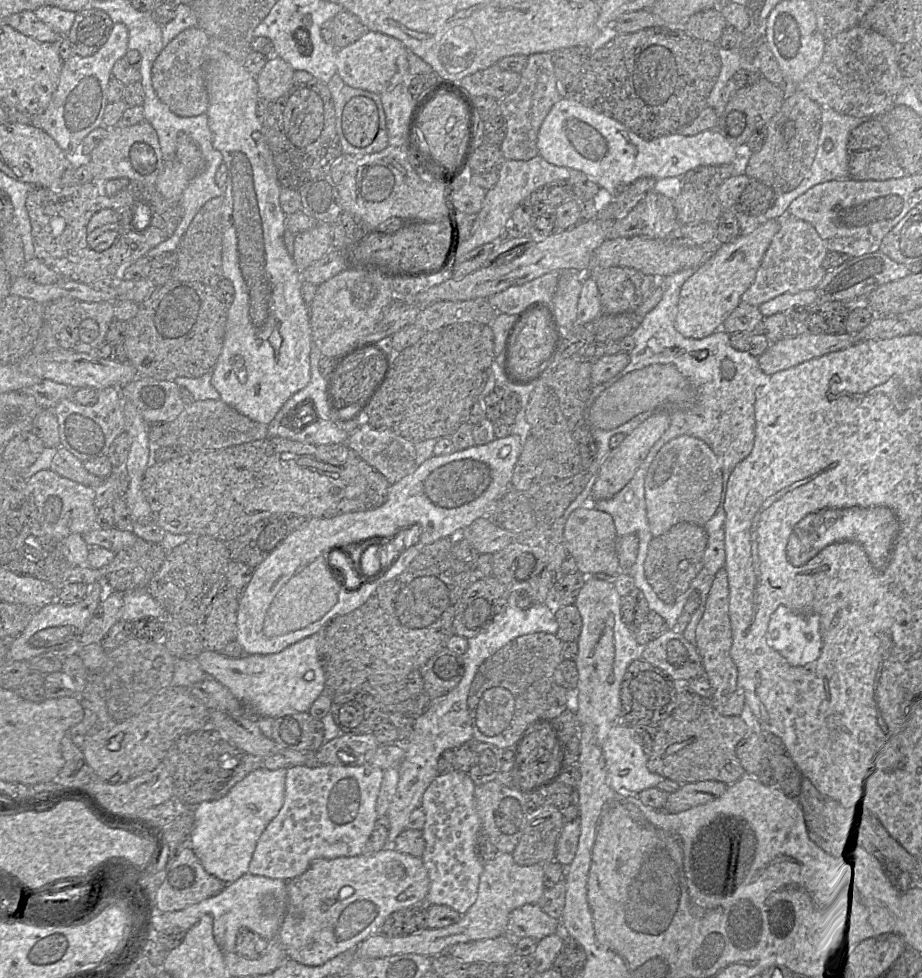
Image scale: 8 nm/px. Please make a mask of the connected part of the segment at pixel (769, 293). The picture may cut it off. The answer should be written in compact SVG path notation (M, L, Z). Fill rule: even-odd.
M792 215L777 219L780 229L766 251L755 280L742 296L742 302L760 306L785 293L816 289L827 270L823 262L829 253L814 226Z

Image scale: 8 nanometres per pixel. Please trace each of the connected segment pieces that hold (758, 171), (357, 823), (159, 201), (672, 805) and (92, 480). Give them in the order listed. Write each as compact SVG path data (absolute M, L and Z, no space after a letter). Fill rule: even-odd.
M796 89L795 92L790 93L787 96L780 110L768 122L768 137L763 148L757 153L753 153L751 155L747 154L747 159L746 159L747 164L744 165L744 173L746 173L750 177L750 179L760 180L763 183L771 186L779 195L782 193L787 193L787 192L795 190L803 182L803 180L807 176L807 173L810 171L812 164L815 160L818 145L819 145L821 129L822 129L822 107L817 102L812 100L809 96L807 96L805 93Z
M372 763L289 766L286 773L284 804L260 836L248 872L290 881L302 875L316 859L352 857L365 853L365 846L379 816L376 802L384 770Z
M93 179L83 185L69 185L63 189L32 186L26 198L26 210L31 225L35 257L58 272L62 279L91 285L102 278L119 280L125 266L131 265L154 247L170 238L179 225L183 208L179 201L165 199L155 185L129 182L116 190L113 179ZM142 202L135 211L135 204ZM150 205L148 212L141 206Z
M702 781L683 784L668 795L664 806L666 812L679 813L719 798L729 785L719 781Z
M62 446L57 448L56 454L50 465L50 470L61 477L94 489L103 481L103 479L89 473L84 468L83 462Z

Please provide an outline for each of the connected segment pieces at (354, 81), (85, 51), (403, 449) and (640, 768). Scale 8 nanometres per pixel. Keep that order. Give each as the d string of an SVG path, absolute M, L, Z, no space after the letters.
M366 31L354 43L336 50L337 73L348 86L381 95L405 83L408 72L408 51L397 39L381 33Z
M85 7L77 12L66 35L73 55L86 57L96 53L108 40L113 25L110 16L103 10Z
M364 422L349 434L346 445L381 473L390 484L400 481L417 468L415 444L390 429L376 429Z
M617 723L609 729L602 749L607 765L608 784L619 793L638 794L648 788L657 788L665 780L665 777L648 769L648 756L644 748L637 741L633 730L623 723Z

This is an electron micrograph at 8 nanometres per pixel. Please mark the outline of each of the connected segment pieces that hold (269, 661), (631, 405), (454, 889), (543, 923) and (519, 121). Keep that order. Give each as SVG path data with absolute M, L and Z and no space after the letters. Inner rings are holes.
M318 633L274 654L231 659L219 652L204 650L197 661L204 672L225 686L244 705L246 713L256 717L278 718L309 712L325 690L326 679L319 658Z
M689 268L663 279L662 299L643 317L639 327L631 334L635 346L629 353L630 362L608 381L592 386L585 406L585 417L597 445L597 455L592 466L582 471L588 473L598 472L611 452L609 442L613 435L630 434L654 413L670 412L670 426L652 446L629 483L612 498L596 501L591 499L589 503L612 516L618 536L635 534L638 537L637 559L629 574L634 578L635 586L643 592L649 609L664 618L668 629L676 627L683 612L692 614L697 609L705 611L715 576L719 570L725 569L724 501L727 484L736 465L750 454L754 446L756 389L767 384L771 377L762 371L757 357L749 351L734 349L730 343L731 335L722 328L701 339L686 338L676 330L675 320L681 289L695 272L696 268ZM680 435L699 438L712 448L721 462L723 490L715 514L704 525L708 534L705 564L687 591L675 603L667 604L656 595L645 576L649 543L654 537L647 518L644 482L659 450Z
M452 770L438 774L426 789L421 809L425 813L422 829L426 842L421 857L429 875L430 888L426 897L428 905L446 905L465 914L478 897L480 877L484 864L475 852L476 840L481 831L474 796L475 783L469 773Z
M525 904L510 913L506 935L512 939L531 937L540 941L558 932L562 932L561 921L546 914L539 904Z
M542 52L529 55L527 64L520 74L521 81L517 88L499 100L499 113L507 122L507 134L500 144L500 149L506 160L527 161L539 154L537 137L540 126L561 96L558 93L552 53Z

